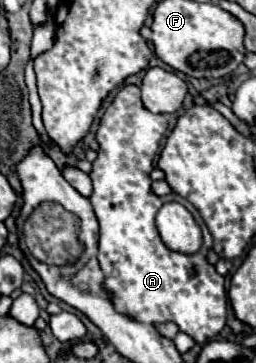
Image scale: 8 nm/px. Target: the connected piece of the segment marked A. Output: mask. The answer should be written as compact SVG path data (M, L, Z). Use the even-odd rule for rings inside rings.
M125 85L115 99L111 101L111 105L107 107L105 115L99 121L99 129L97 129L97 143L99 143L99 151L97 151L97 159L91 163L91 181L93 181L93 193L89 197L95 215L99 219L99 263L101 263L101 271L103 271L103 285L107 289L107 295L115 307L115 311L119 311L121 315L139 321L139 323L147 323L147 325L159 325L159 323L169 323L173 321L179 331L187 333L195 343L203 345L207 341L211 341L223 327L225 327L225 319L227 319L227 293L225 293L225 279L215 271L215 267L207 261L207 249L211 249L213 239L203 223L203 219L199 217L197 209L183 199L181 195L169 195L169 197L159 197L153 193L151 189L151 171L153 171L153 159L159 151L163 133L167 131L167 117L165 115L153 115L149 113L139 97L139 87L137 85ZM167 201L179 201L183 203L189 213L195 217L197 225L201 227L205 239L203 239L203 247L193 253L177 253L171 251L163 241L161 235L157 231L155 225L155 215L161 209L163 203ZM197 267L197 275L193 277L191 271Z

